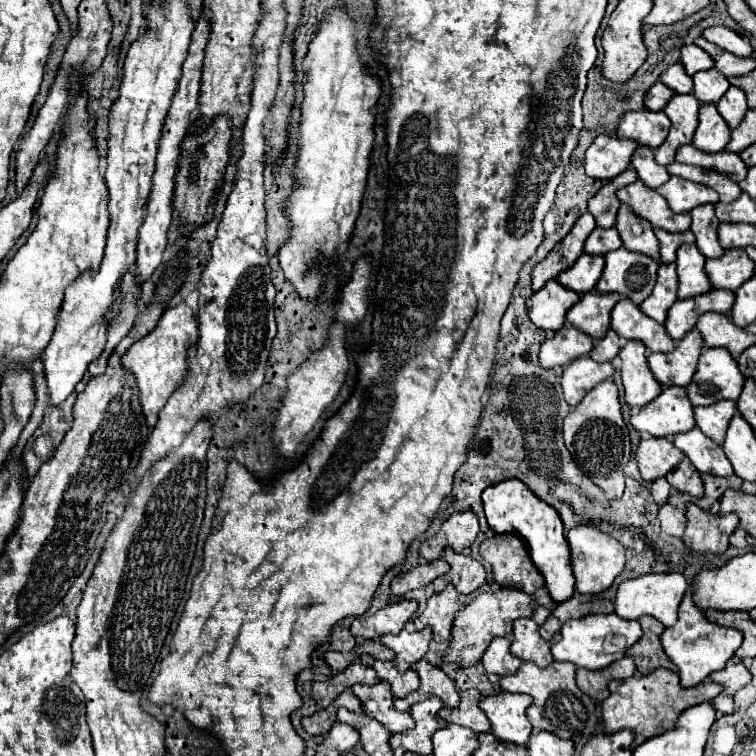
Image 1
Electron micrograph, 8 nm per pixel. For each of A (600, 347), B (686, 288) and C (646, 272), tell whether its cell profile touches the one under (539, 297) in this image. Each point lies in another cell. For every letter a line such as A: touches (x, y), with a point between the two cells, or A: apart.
A: apart
B: apart
C: apart

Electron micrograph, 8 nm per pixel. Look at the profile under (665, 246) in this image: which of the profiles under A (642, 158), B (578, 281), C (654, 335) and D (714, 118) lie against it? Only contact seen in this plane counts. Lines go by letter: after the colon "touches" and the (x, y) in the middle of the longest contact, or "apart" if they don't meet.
A: apart
B: apart
C: apart
D: apart

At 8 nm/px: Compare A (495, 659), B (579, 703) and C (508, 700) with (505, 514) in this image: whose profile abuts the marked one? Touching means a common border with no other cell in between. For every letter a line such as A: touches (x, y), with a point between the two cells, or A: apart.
A: apart
B: apart
C: apart

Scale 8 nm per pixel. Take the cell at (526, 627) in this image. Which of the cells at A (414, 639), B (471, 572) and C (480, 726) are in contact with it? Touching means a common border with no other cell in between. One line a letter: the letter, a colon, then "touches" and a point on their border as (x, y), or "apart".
A: apart
B: apart
C: apart

